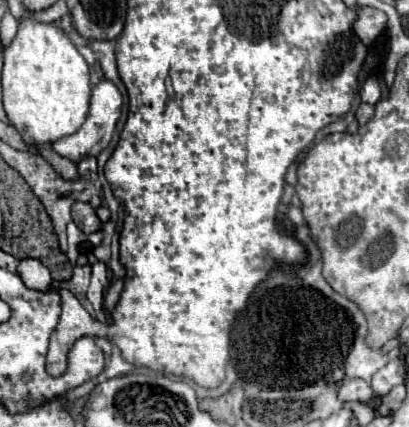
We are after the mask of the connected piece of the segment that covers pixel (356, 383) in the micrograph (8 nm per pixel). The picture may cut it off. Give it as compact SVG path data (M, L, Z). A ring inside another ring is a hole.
M359 378L345 380L345 384L341 384L339 390L337 390L337 398L341 402L355 402L355 400L369 402L371 396L373 396L371 386L365 380L359 380Z

